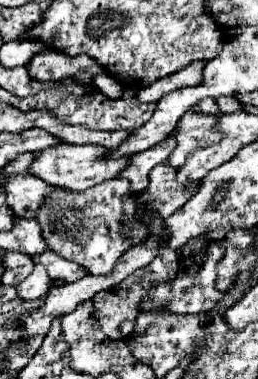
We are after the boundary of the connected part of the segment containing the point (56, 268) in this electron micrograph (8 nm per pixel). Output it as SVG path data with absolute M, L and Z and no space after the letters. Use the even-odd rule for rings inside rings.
M44 251L42 255L38 255L38 259L34 259L34 263L44 265L50 279L58 279L62 283L74 283L74 281L90 275L84 267L78 267L78 263L70 263L70 261L62 259L54 251Z

